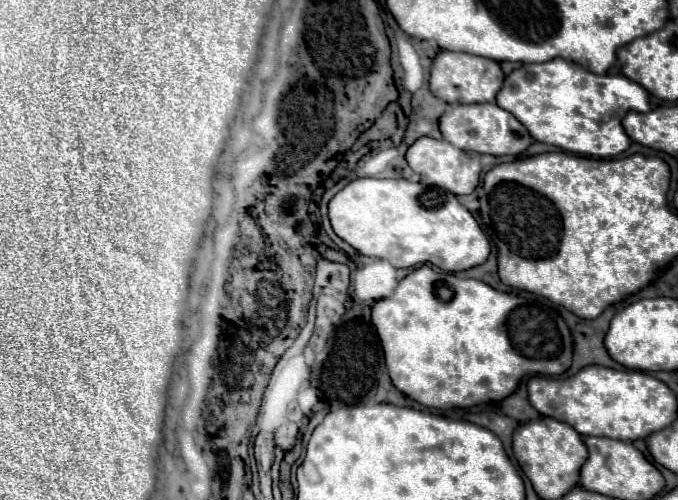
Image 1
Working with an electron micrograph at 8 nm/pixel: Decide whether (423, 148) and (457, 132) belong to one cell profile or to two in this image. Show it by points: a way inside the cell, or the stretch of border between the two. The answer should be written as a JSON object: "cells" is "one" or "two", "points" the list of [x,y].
{"cells":"two","points":[[446,141],[448,141],[448,143],[452,143],[454,147],[458,147],[458,149],[463,149],[464,151],[475,151],[476,153],[480,153]]}

